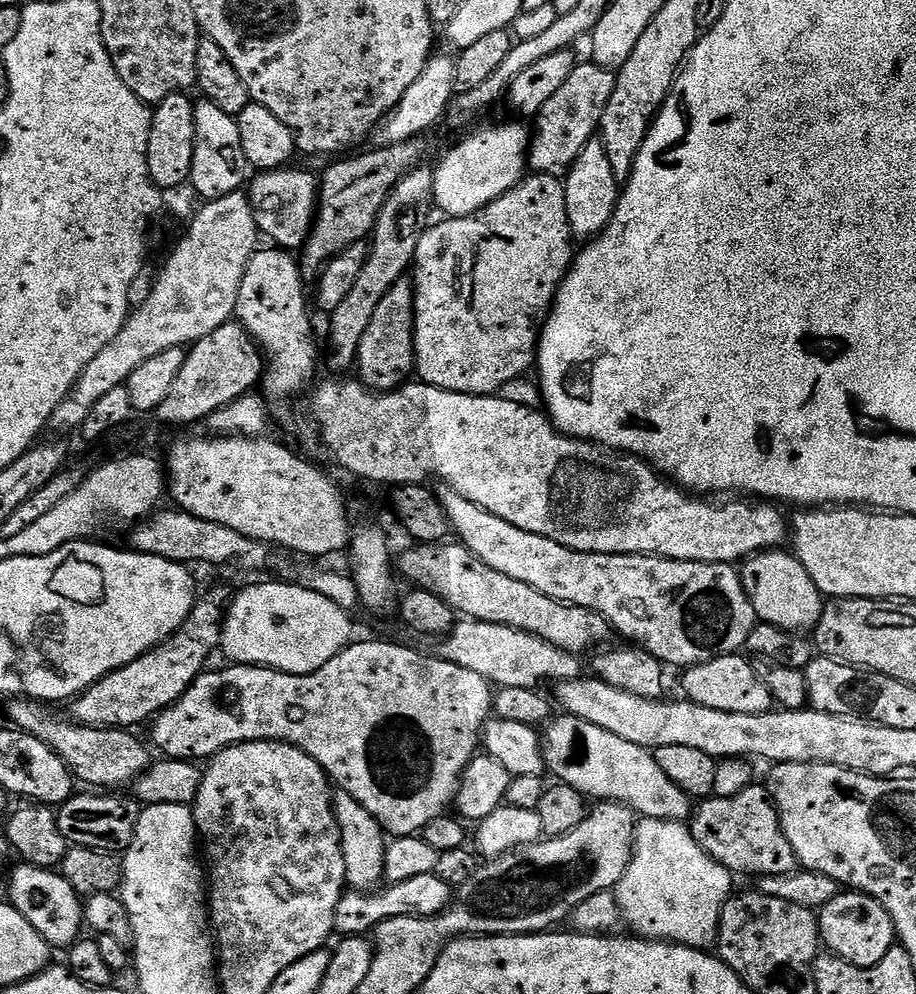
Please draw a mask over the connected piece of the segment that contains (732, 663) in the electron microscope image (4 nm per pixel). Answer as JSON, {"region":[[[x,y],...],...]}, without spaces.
{"region":[[[743,655],[723,656],[714,658],[705,664],[696,664],[693,668],[687,669],[684,676],[683,695],[698,706],[706,706],[710,710],[722,710],[726,714],[766,714],[773,711],[774,701],[770,690],[764,685],[764,677],[758,671],[752,669],[751,659],[743,660]]]}

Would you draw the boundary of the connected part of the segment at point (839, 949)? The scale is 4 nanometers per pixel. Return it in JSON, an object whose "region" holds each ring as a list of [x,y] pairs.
{"region":[[[855,890],[841,891],[826,906],[819,909],[820,939],[823,947],[833,956],[841,956],[859,968],[869,968],[882,958],[897,943],[896,924],[890,914],[872,896]]]}

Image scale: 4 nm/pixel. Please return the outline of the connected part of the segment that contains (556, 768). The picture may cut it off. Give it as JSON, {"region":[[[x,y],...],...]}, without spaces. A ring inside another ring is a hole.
{"region":[[[567,714],[558,716],[547,725],[548,733],[543,733],[542,743],[547,771],[553,772],[559,783],[570,785],[596,802],[625,804],[640,818],[684,822],[691,817],[693,797],[666,778],[649,749],[634,746],[634,742],[626,742],[626,738],[618,738],[618,734],[602,730],[602,726],[582,722]]]}

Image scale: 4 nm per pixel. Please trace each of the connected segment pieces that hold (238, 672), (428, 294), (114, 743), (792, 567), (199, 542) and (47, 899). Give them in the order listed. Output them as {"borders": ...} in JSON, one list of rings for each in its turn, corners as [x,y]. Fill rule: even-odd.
{"borders":[[[[364,640],[361,644],[356,643],[349,643],[348,647],[341,650],[337,656],[330,658],[330,662],[326,662],[326,666],[322,666],[317,672],[311,672],[305,676],[286,674],[278,671],[277,668],[259,668],[249,664],[224,666],[228,668],[222,669],[221,672],[212,672],[213,670],[201,672],[200,677],[186,690],[186,694],[182,694],[182,698],[178,698],[178,702],[165,708],[159,716],[151,721],[151,747],[157,753],[160,751],[160,754],[169,760],[204,762],[217,756],[223,748],[229,748],[235,744],[258,742],[259,740],[280,740],[284,744],[292,744],[310,758],[314,758],[314,762],[318,762],[322,766],[329,781],[339,791],[350,794],[350,798],[354,798],[362,806],[366,806],[366,810],[370,810],[370,814],[380,823],[380,827],[384,829],[385,833],[396,838],[417,835],[426,825],[434,822],[434,818],[445,815],[446,810],[455,805],[456,795],[460,789],[460,780],[468,768],[468,763],[476,759],[478,749],[481,747],[484,726],[488,723],[492,712],[494,688],[486,678],[482,678],[482,674],[474,674],[474,670],[466,670],[448,660],[441,660],[435,654],[423,656],[422,653],[415,652],[412,648],[403,648],[400,644],[387,644],[384,640]]],[[[539,174],[525,175],[509,192],[502,194],[494,202],[490,202],[482,210],[469,216],[453,216],[440,218],[433,223],[418,238],[418,250],[414,261],[414,310],[415,319],[415,375],[423,383],[441,388],[447,392],[470,394],[471,396],[494,396],[506,382],[511,382],[519,376],[528,376],[533,371],[538,360],[538,345],[540,336],[544,333],[544,324],[552,315],[556,302],[556,293],[560,290],[560,283],[569,274],[574,263],[574,237],[570,230],[570,218],[566,218],[566,190],[564,180],[559,176],[542,176]]],[[[12,698],[7,701],[8,716],[13,725],[19,728],[21,732],[29,732],[34,738],[38,738],[42,742],[46,742],[46,746],[50,746],[50,750],[54,750],[58,754],[58,758],[62,758],[62,762],[66,762],[66,766],[71,768],[73,777],[77,781],[80,780],[84,784],[93,784],[96,790],[116,790],[119,784],[131,785],[143,773],[147,772],[153,763],[154,756],[150,751],[149,745],[144,744],[128,730],[118,728],[87,728],[81,724],[72,723],[71,719],[63,718],[59,720],[54,713],[51,712],[47,703],[38,700],[29,700],[27,698]]],[[[788,550],[760,552],[743,561],[741,576],[750,602],[756,611],[757,621],[785,628],[787,632],[803,633],[815,629],[824,617],[825,597],[820,595],[814,578],[802,566],[796,555]]],[[[157,511],[155,514],[139,521],[131,529],[131,547],[142,554],[150,554],[158,558],[173,560],[185,566],[193,566],[201,560],[204,564],[228,564],[231,560],[240,560],[240,564],[250,571],[256,572],[271,562],[269,545],[259,540],[251,540],[230,526],[218,526],[218,522],[206,522],[202,518],[194,518],[186,511]]],[[[25,862],[18,863],[8,880],[7,899],[42,934],[42,938],[53,949],[67,950],[81,939],[85,931],[84,905],[82,896],[76,892],[74,886],[59,871],[51,868],[38,868]]]]}

